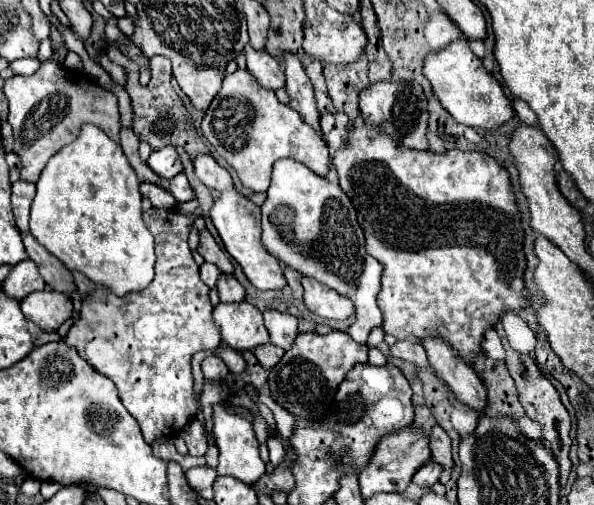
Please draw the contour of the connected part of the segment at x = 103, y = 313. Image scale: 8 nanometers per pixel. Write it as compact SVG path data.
M150 208L144 212L144 224L152 232L154 240L158 240L158 258L156 258L156 276L148 288L138 294L128 294L118 298L104 286L96 286L96 290L84 300L82 314L78 322L70 328L66 336L66 344L76 348L78 354L90 362L90 366L110 378L120 394L126 410L138 420L144 440L152 444L162 436L178 436L182 428L194 418L198 412L198 402L194 394L194 378L192 378L192 356L200 350L214 350L220 344L220 328L212 318L214 306L210 304L210 288L198 276L198 264L194 262L188 248L188 232L190 224L198 214L180 214L176 208Z

